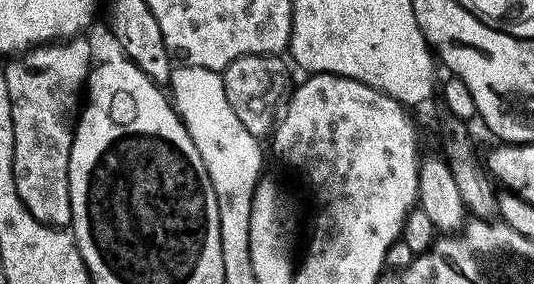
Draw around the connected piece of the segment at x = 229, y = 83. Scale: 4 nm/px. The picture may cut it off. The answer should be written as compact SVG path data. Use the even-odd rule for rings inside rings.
M249 53L232 61L221 73L223 87L227 91L227 103L231 103L231 111L235 111L239 123L243 123L243 127L247 127L247 131L251 131L251 135L258 139L268 138L272 134L291 92L289 73L281 59L277 55Z

